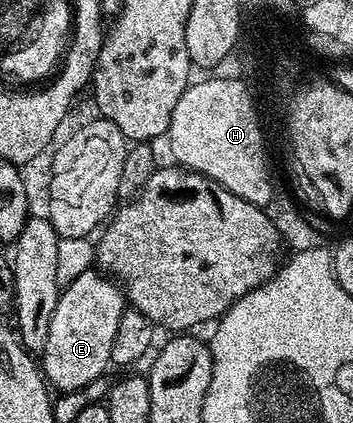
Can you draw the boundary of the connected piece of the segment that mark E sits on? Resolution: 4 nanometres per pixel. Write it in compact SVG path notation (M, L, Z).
M96 269L83 271L73 283L61 290L54 317L50 317L50 333L42 352L42 374L57 392L77 391L105 374L104 370L112 363L114 333L118 333L118 321L122 321L125 309L126 296L123 290L107 274Z

